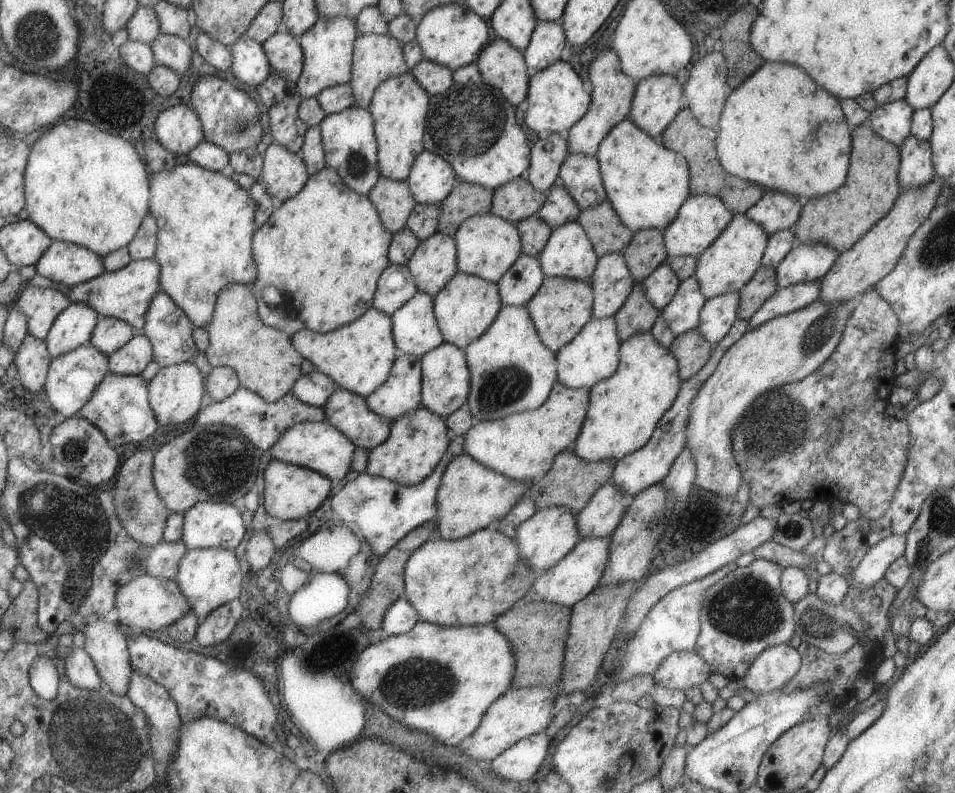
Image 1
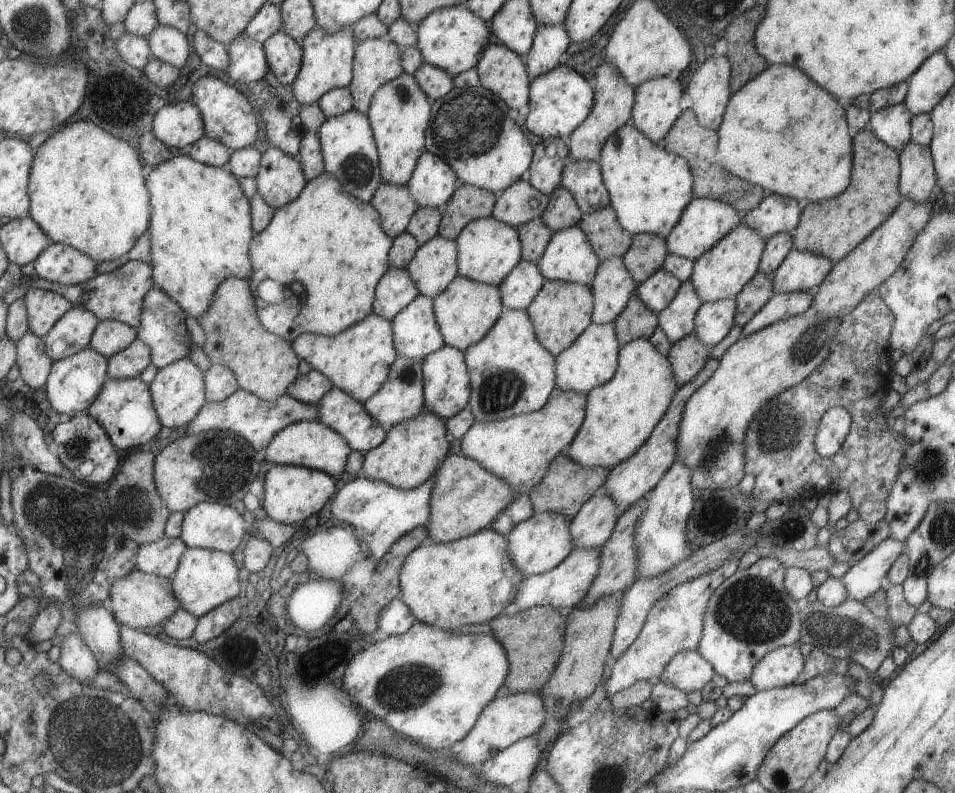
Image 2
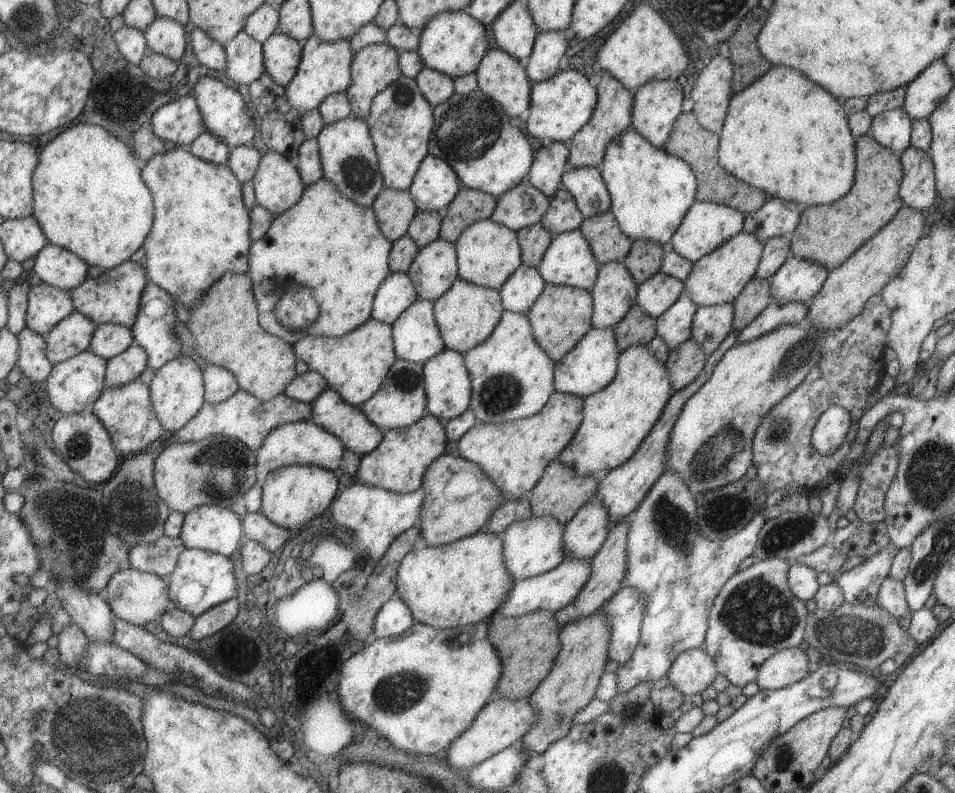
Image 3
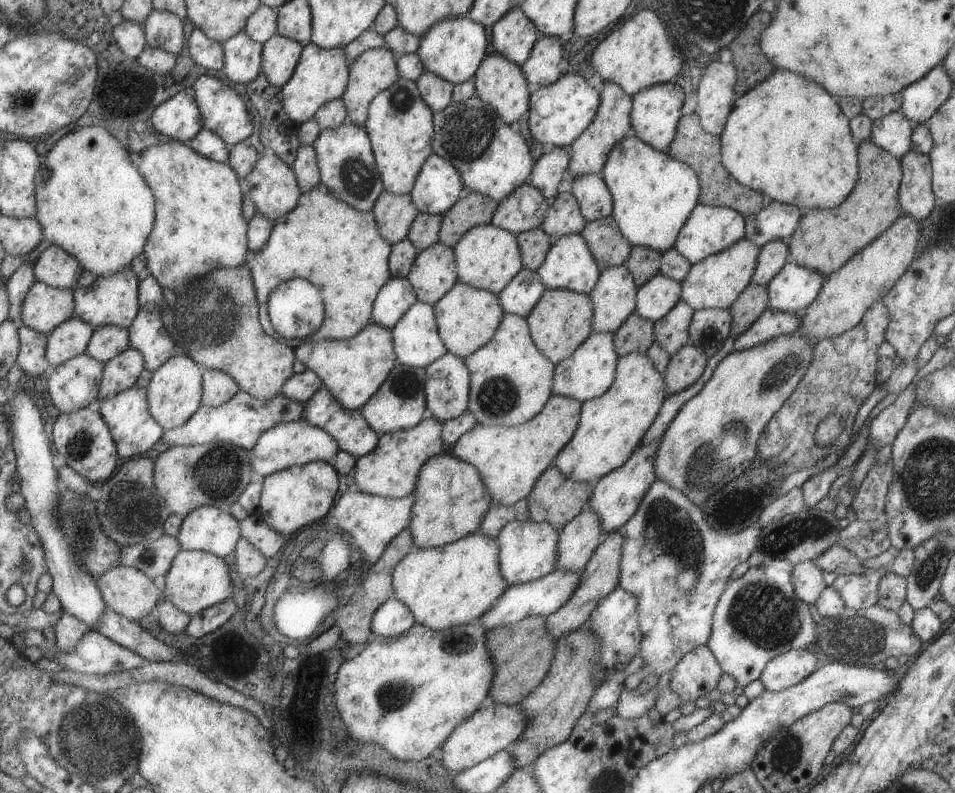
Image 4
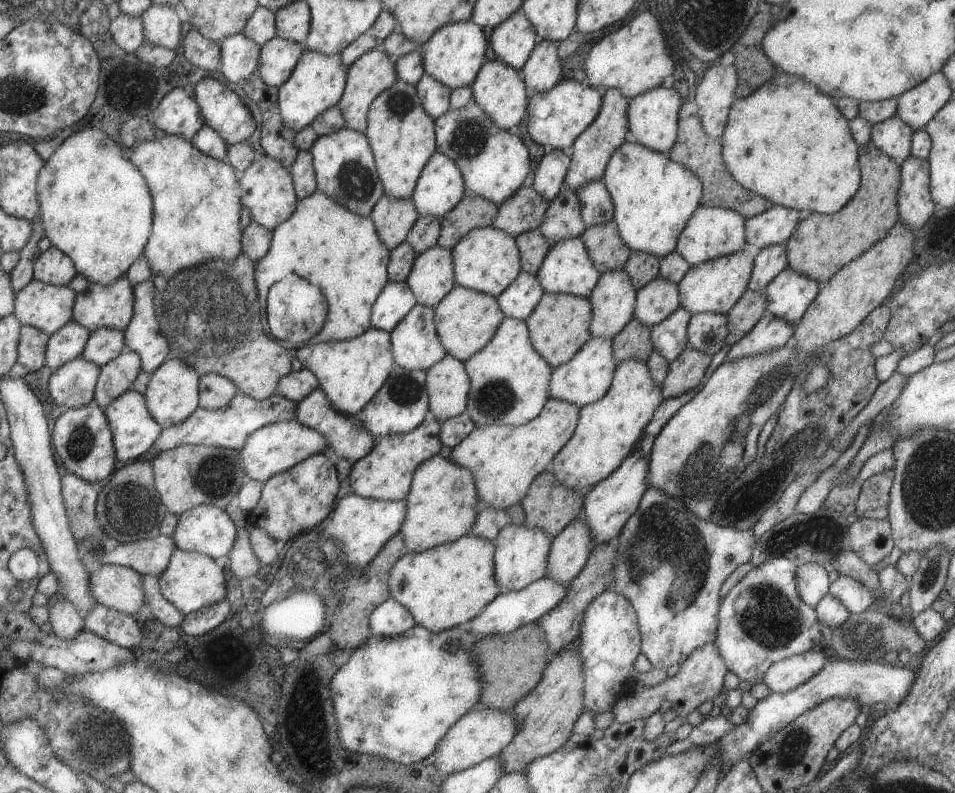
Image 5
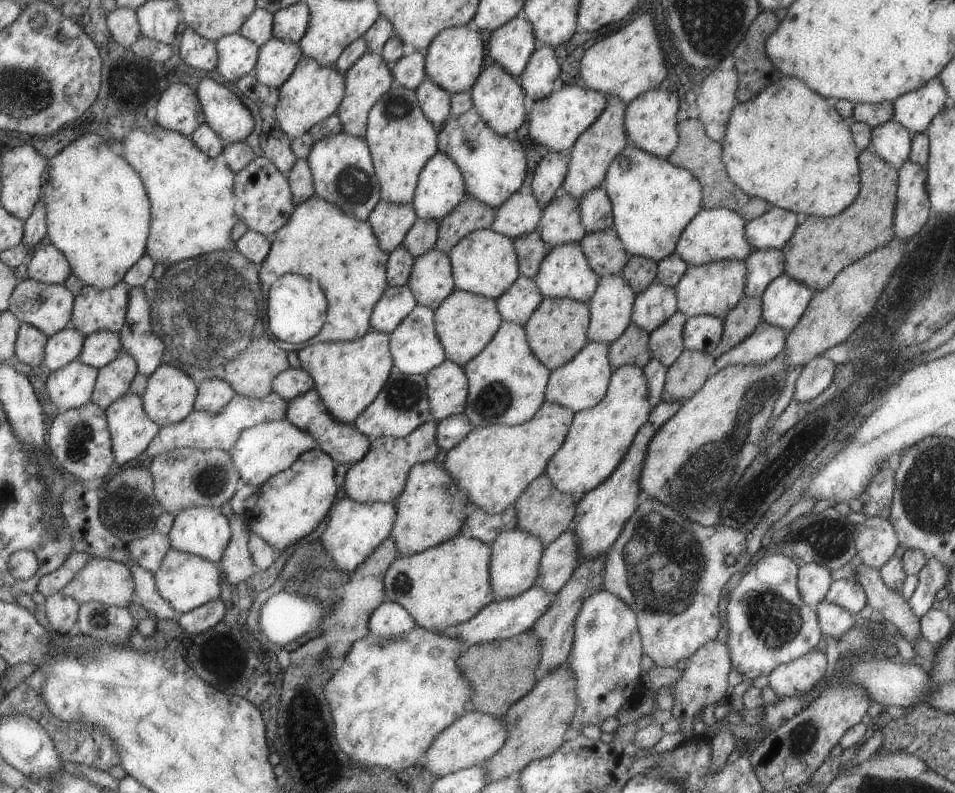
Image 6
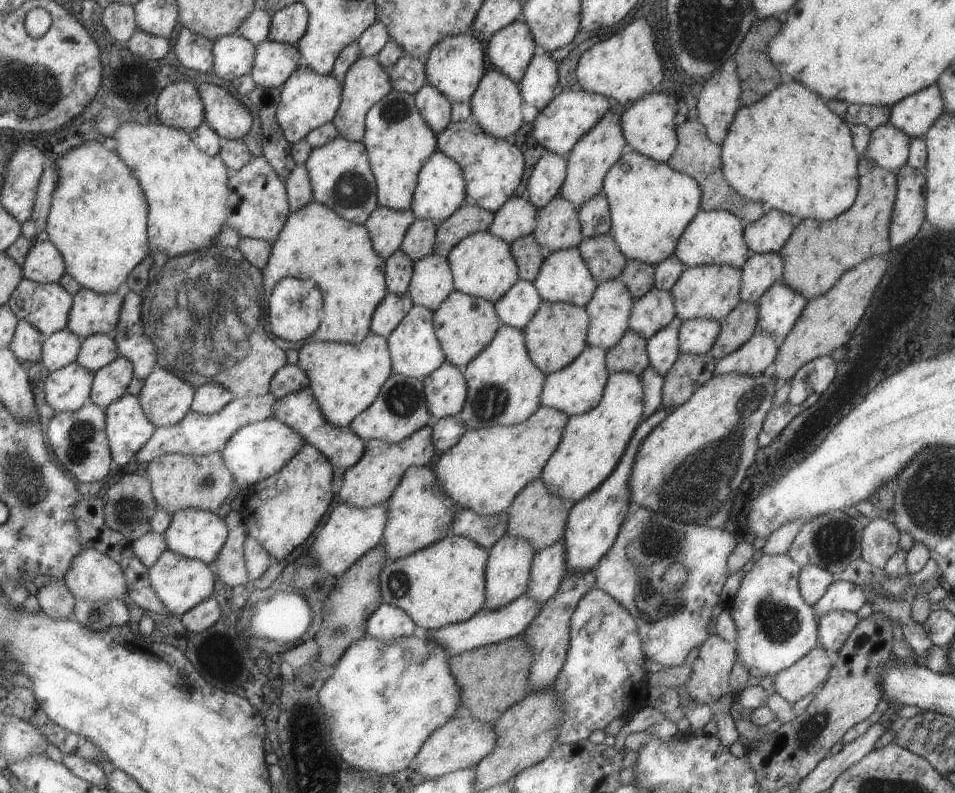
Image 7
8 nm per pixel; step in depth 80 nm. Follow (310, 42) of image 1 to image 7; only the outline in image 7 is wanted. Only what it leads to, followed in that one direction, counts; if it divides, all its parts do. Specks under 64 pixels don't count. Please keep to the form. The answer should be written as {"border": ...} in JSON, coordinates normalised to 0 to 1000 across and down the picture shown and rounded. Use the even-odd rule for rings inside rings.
{"border":[[[313,82],[293,110],[289,153],[298,177],[307,182],[329,161],[348,153],[357,131],[358,106],[347,93],[334,93],[319,82]]]}

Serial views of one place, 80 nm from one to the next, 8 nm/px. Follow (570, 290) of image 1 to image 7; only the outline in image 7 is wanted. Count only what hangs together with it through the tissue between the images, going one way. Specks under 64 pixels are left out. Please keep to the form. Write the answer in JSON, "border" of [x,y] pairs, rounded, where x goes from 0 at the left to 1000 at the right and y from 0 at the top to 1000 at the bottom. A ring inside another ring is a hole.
{"border":[[[566,380],[560,396],[549,411],[549,433],[556,456],[572,473],[592,464],[614,438],[614,416],[616,412],[616,396],[613,387],[596,383],[593,381]]]}

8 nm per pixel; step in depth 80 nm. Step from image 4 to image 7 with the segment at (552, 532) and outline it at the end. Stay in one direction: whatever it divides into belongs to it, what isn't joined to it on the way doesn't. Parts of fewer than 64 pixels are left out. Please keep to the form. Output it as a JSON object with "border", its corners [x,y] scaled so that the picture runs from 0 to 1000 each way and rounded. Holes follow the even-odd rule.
{"border":[[[527,675],[515,686],[511,694],[511,705],[508,715],[508,759],[509,768],[519,768],[551,747],[555,734],[555,716],[559,691],[548,677]]]}

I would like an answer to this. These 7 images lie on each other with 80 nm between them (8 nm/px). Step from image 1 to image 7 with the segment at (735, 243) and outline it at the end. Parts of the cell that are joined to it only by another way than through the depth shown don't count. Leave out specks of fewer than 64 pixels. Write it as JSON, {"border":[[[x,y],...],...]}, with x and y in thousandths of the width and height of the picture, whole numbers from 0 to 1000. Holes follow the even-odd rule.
{"border":[[[761,334],[725,335],[715,339],[702,363],[708,397],[714,404],[747,402],[752,406],[775,380],[775,339]]]}

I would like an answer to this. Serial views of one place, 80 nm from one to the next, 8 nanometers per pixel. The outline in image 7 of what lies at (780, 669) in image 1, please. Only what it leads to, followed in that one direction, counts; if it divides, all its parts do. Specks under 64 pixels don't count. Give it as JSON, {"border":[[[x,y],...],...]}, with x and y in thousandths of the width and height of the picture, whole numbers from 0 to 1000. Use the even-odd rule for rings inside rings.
{"border":[[[860,815],[850,817],[826,841],[808,852],[810,873],[827,889],[852,871],[855,863],[863,860],[870,832]]]}

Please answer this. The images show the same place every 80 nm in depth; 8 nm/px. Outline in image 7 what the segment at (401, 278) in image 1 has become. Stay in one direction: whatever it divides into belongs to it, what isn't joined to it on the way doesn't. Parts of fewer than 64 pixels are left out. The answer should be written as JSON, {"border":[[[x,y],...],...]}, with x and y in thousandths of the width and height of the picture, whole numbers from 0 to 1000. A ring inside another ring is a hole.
{"border":[[[405,368],[388,397],[387,419],[405,426],[432,385],[427,368],[419,372]]]}

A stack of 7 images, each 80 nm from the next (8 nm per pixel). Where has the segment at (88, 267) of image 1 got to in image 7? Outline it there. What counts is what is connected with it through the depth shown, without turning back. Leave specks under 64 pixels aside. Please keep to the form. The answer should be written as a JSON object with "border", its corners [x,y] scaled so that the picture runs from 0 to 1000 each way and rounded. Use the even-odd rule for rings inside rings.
{"border":[[[51,303],[35,305],[22,338],[24,351],[38,357],[61,357],[69,344],[64,319]]]}

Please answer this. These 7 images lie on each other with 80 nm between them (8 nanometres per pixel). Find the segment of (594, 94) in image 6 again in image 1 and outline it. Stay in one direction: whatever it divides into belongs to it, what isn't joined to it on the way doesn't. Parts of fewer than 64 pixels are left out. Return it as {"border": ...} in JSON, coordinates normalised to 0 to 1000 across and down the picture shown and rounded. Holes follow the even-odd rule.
{"border":[[[582,76],[571,86],[559,90],[554,95],[551,126],[553,135],[549,142],[549,155],[558,166],[564,172],[575,168],[586,168],[591,170],[598,161],[598,158],[602,156],[602,153],[606,151],[612,145],[612,141],[615,141],[618,130],[618,119],[615,119],[610,113],[610,103],[600,90],[596,79],[594,77]]]}

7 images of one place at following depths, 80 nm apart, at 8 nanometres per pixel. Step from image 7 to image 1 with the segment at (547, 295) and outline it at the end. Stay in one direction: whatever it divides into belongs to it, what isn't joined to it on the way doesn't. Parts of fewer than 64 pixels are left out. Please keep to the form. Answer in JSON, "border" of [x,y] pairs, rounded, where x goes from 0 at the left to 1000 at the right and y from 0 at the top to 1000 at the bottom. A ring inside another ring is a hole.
{"border":[[[602,277],[578,289],[563,320],[571,349],[592,349],[615,354],[626,323],[610,286]]]}

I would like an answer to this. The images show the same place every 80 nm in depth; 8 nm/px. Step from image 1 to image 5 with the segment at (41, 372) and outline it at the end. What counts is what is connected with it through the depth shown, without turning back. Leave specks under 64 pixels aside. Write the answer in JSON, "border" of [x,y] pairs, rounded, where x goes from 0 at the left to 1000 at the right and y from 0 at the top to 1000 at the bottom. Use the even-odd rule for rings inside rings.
{"border":[[[21,410],[20,421],[17,456],[32,470],[40,468],[48,459],[46,444],[50,421],[30,410]]]}

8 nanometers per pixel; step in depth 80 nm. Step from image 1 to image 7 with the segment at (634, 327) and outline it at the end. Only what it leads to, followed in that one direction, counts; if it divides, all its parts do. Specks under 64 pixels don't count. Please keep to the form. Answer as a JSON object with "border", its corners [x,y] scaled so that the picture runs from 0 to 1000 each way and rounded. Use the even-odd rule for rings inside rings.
{"border":[[[657,415],[646,434],[635,441],[634,453],[637,472],[659,468],[669,473],[680,462],[676,429],[664,416]]]}

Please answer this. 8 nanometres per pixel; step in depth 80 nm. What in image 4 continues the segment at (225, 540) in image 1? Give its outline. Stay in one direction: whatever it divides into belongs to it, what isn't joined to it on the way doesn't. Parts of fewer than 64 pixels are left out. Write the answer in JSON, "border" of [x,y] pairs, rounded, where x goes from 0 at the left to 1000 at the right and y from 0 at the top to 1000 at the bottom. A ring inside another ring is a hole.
{"border":[[[217,637],[193,649],[184,676],[190,692],[215,695],[232,705],[245,695],[251,678],[250,657],[240,646]]]}

